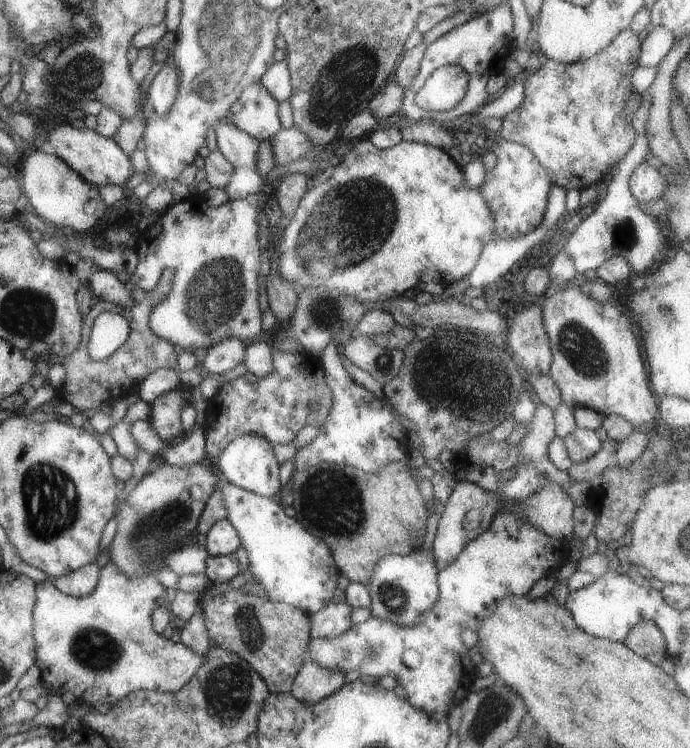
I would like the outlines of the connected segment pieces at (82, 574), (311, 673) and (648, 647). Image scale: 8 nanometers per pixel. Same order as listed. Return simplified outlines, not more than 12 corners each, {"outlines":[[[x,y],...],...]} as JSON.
{"outlines":[[[89,563],[50,578],[59,592],[87,596],[97,584],[100,568]],[[307,659],[289,694],[311,706],[341,688],[343,673]],[[637,621],[623,644],[634,653],[663,653],[666,642],[651,622]]]}

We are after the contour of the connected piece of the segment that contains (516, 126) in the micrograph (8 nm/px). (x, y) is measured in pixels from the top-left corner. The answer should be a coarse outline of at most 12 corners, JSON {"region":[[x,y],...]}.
{"region":[[639,38],[543,60],[495,135],[555,186],[603,179],[635,140]]}

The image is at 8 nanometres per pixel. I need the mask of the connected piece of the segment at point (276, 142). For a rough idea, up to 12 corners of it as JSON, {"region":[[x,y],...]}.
{"region":[[281,127],[270,136],[274,166],[303,157],[312,147],[304,134]]}

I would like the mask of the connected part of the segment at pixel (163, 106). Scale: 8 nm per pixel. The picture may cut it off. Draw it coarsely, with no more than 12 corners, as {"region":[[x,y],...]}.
{"region":[[163,65],[145,95],[154,114],[166,114],[175,98],[178,70]]}

